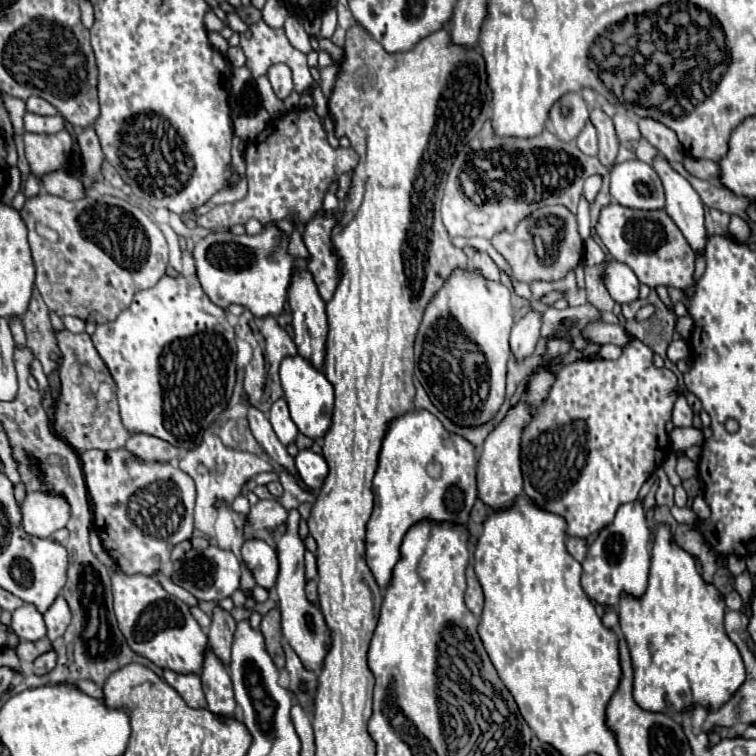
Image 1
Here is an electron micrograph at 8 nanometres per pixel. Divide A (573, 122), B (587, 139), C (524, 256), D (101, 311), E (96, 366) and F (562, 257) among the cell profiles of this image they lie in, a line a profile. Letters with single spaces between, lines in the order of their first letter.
A
B
C F
D
E

